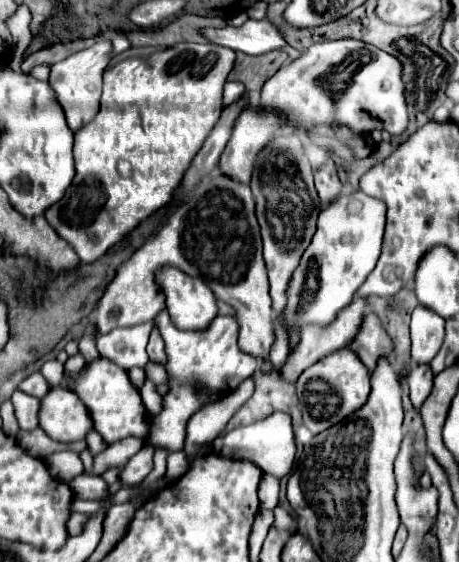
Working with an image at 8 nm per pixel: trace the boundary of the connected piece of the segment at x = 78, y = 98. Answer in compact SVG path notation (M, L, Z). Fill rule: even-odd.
M98 40L92 48L76 52L70 58L52 66L48 80L62 104L66 122L72 132L80 130L80 126L86 126L96 116L96 110L100 106L100 94L102 94L102 72L106 68L106 64L110 62L110 58L108 58L110 48L112 46L108 40Z

